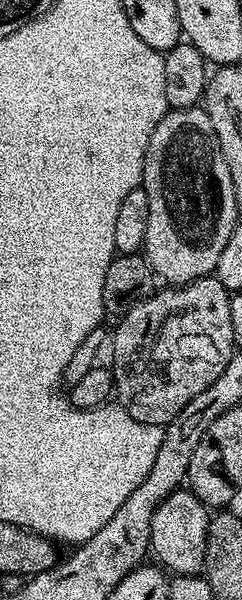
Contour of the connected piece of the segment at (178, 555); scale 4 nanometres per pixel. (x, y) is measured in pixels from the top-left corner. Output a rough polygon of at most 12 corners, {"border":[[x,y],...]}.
{"border":[[187,487],[154,510],[150,552],[169,573],[206,558],[210,509]]}

